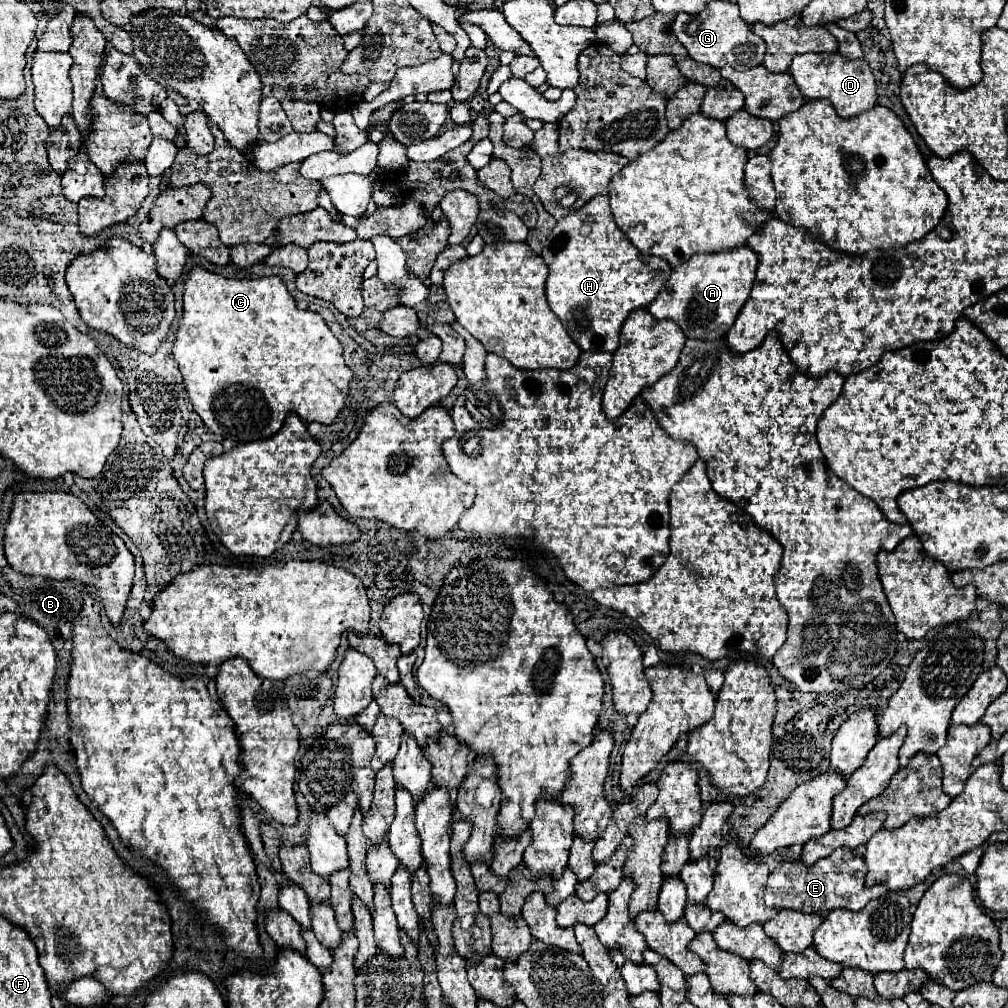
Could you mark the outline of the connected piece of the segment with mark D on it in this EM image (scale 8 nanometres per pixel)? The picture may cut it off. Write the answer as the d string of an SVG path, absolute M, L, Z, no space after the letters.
M804 53L796 55L790 65L790 73L798 83L804 99L830 99L836 113L844 119L862 111L870 111L876 105L874 75L864 59L842 59L836 53Z

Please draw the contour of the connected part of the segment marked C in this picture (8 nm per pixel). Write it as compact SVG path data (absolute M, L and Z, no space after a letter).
M194 267L188 273L188 279L184 283L184 311L182 311L182 319L180 319L180 325L178 325L176 341L174 341L174 347L172 347L172 357L174 357L174 361L180 367L180 373L184 377L184 387L188 389L188 393L194 399L192 407L200 415L204 425L212 433L216 433L216 435L220 435L224 439L232 439L236 443L246 443L246 441L272 437L282 427L284 417L288 413L296 413L306 423L310 423L310 421L318 421L318 423L326 423L326 425L334 423L336 415L344 407L346 393L348 393L348 383L352 379L352 371L346 367L344 357L342 357L342 347L338 345L338 339L332 335L332 331L324 323L324 319L318 313L314 313L314 311L300 311L296 307L294 297L288 293L284 281L280 277L276 277L276 275L260 277L260 279L228 279L224 275L206 271L204 267Z

